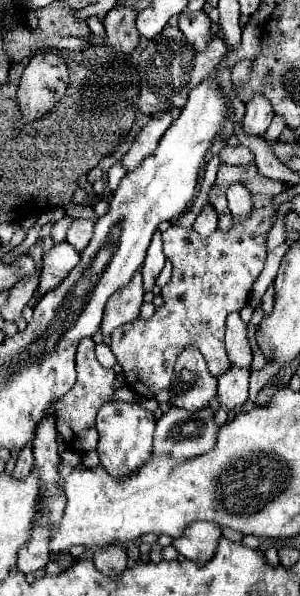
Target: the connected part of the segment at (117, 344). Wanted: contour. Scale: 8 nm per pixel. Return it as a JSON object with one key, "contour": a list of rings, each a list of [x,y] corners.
{"contour":[[[252,195],[254,205],[252,205],[252,211],[248,217],[244,217],[244,219],[240,217],[238,221],[234,221],[228,231],[216,229],[206,239],[194,235],[192,227],[186,229],[186,227],[180,227],[178,223],[174,223],[166,233],[162,233],[164,255],[172,263],[172,277],[162,287],[164,305],[160,309],[156,309],[152,319],[148,319],[148,321],[134,319],[132,323],[126,323],[124,327],[116,329],[112,333],[112,341],[110,341],[110,349],[116,355],[116,361],[122,365],[126,385],[132,391],[136,391],[142,397],[154,397],[156,391],[166,389],[170,385],[174,361],[186,345],[194,345],[200,349],[200,353],[204,355],[204,359],[208,363],[212,377],[216,377],[216,379],[232,367],[232,363],[226,355],[226,349],[224,349],[224,323],[226,323],[226,315],[240,311],[242,307],[248,305],[252,285],[264,269],[264,261],[266,261],[266,253],[268,253],[266,235],[272,229],[274,219],[276,219],[276,207],[272,201],[274,201],[274,195]]]}

